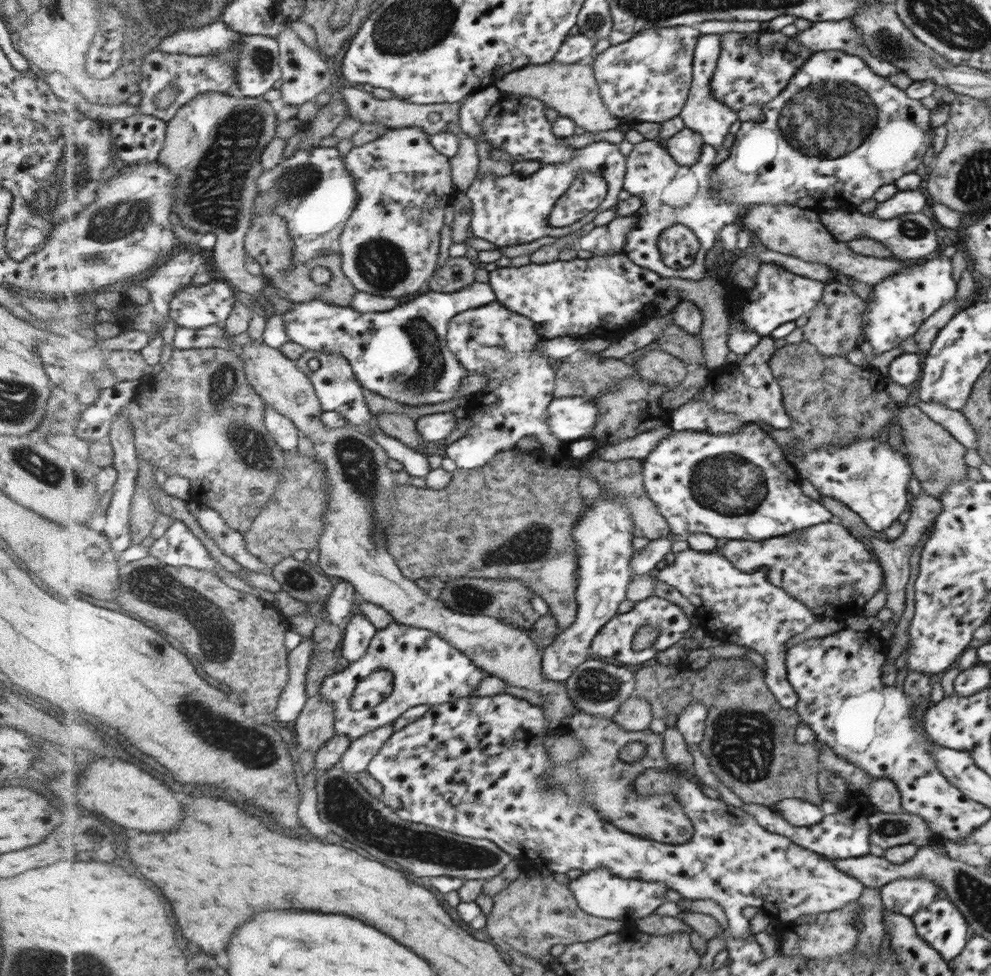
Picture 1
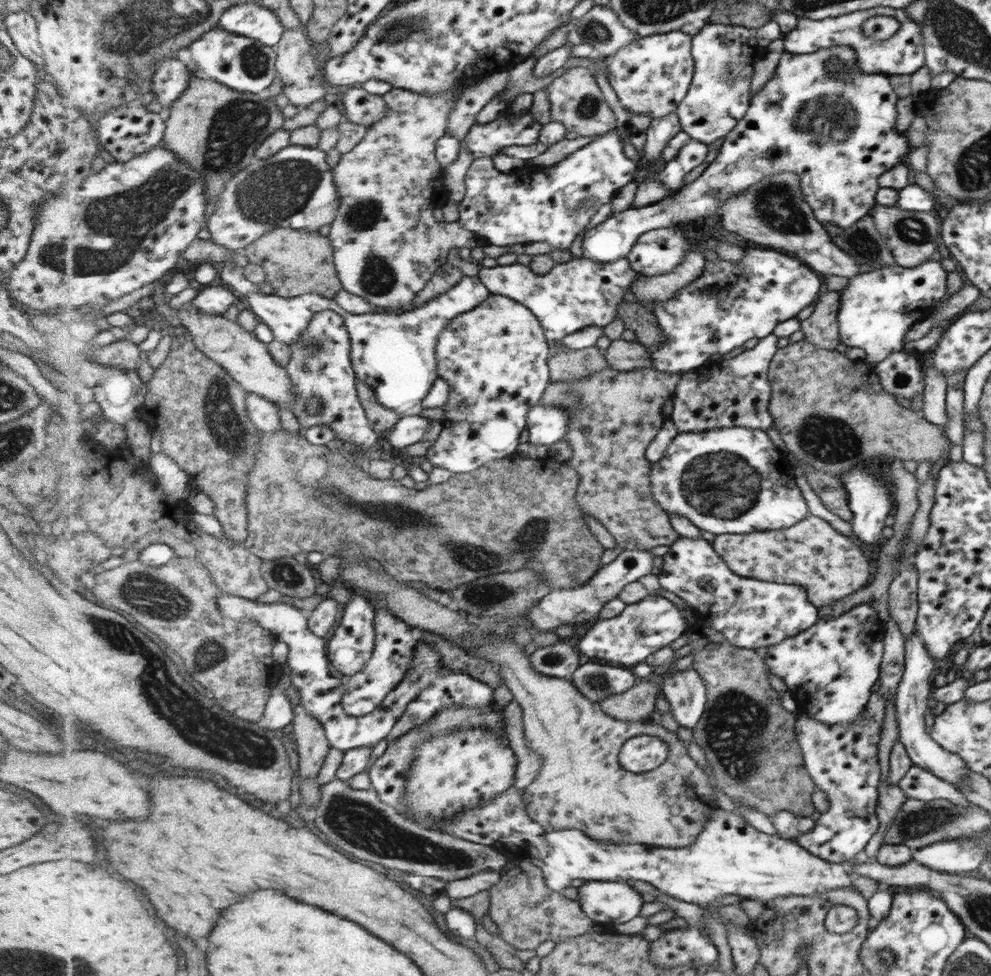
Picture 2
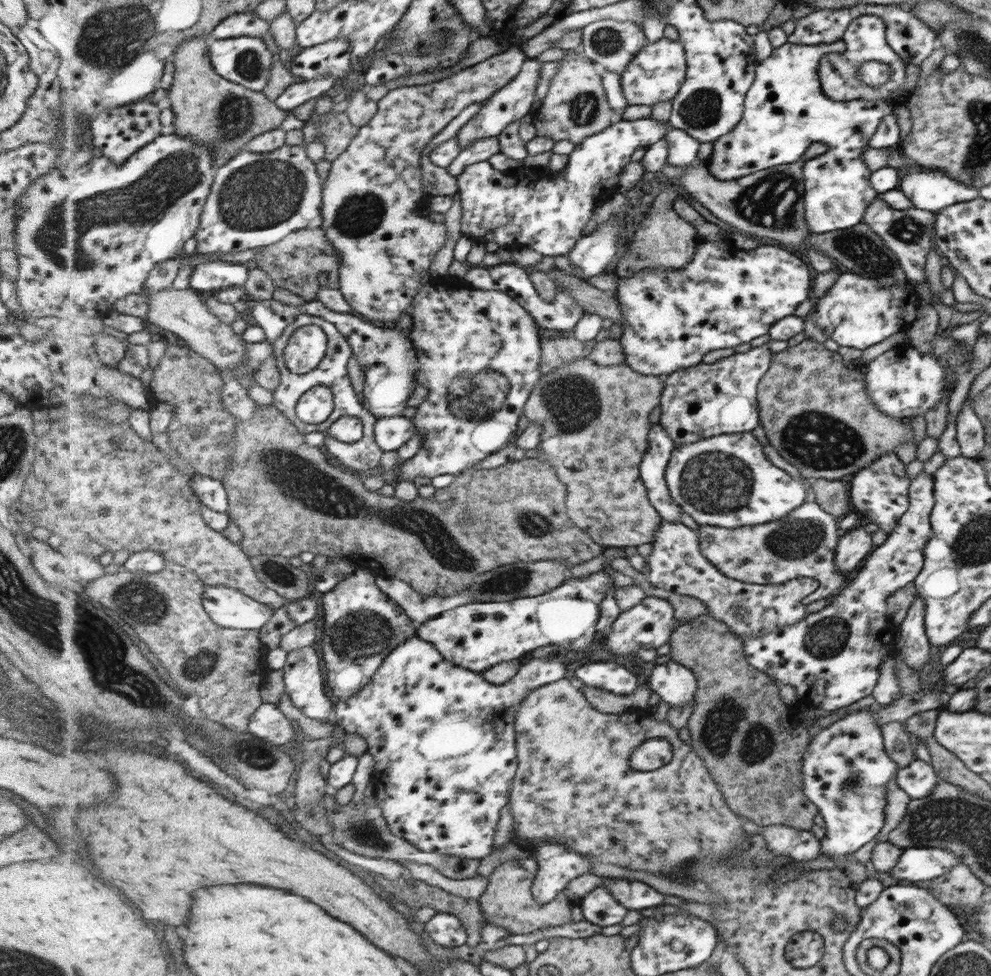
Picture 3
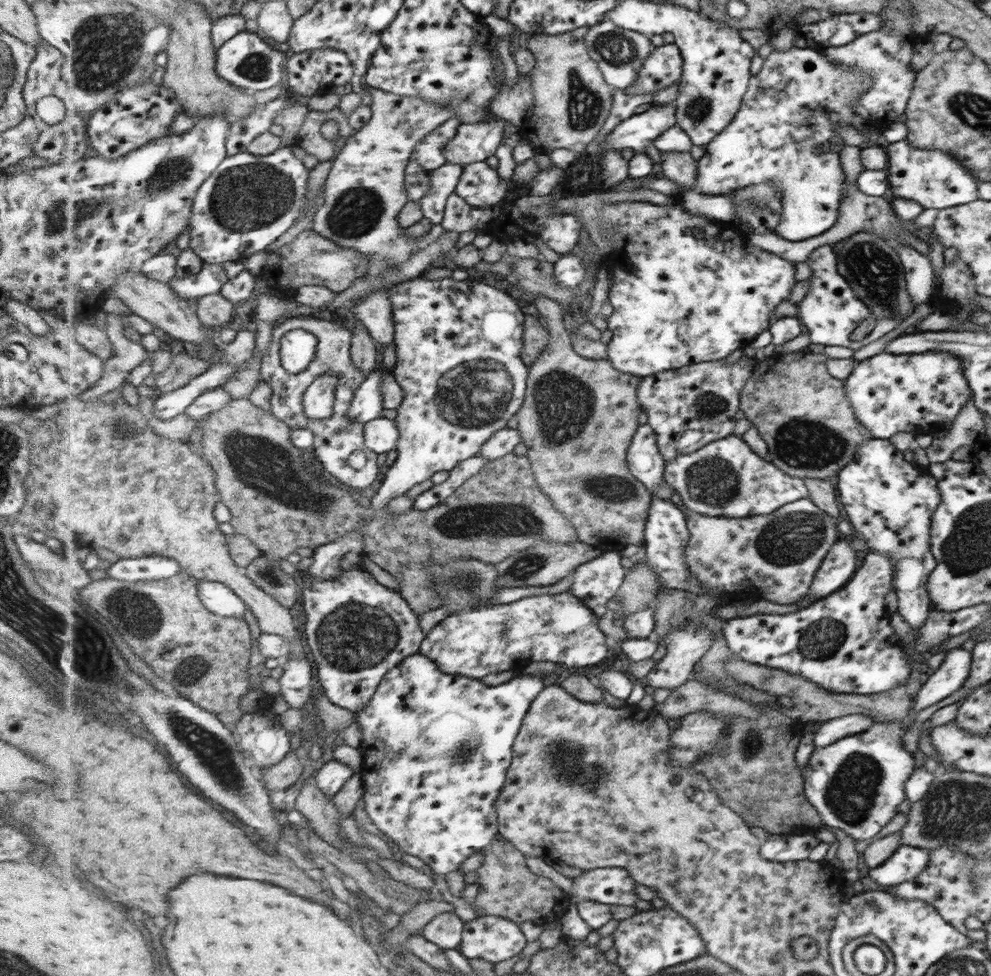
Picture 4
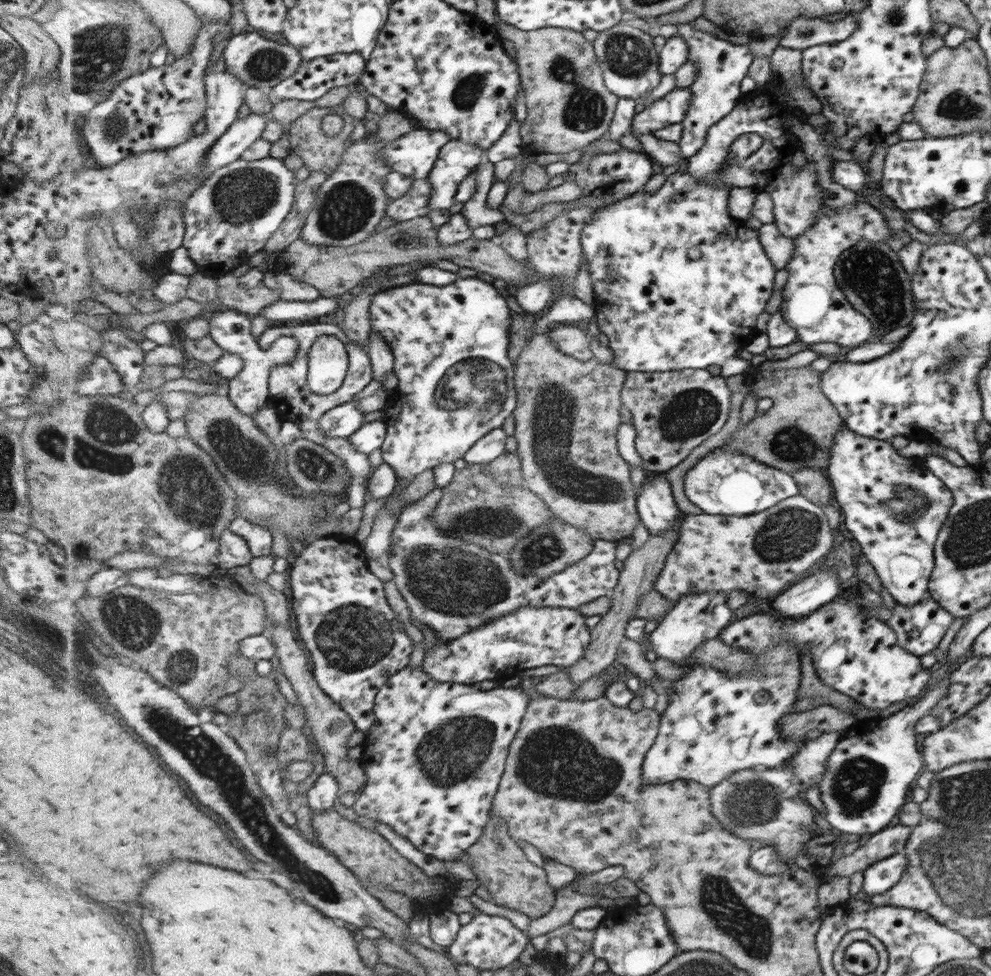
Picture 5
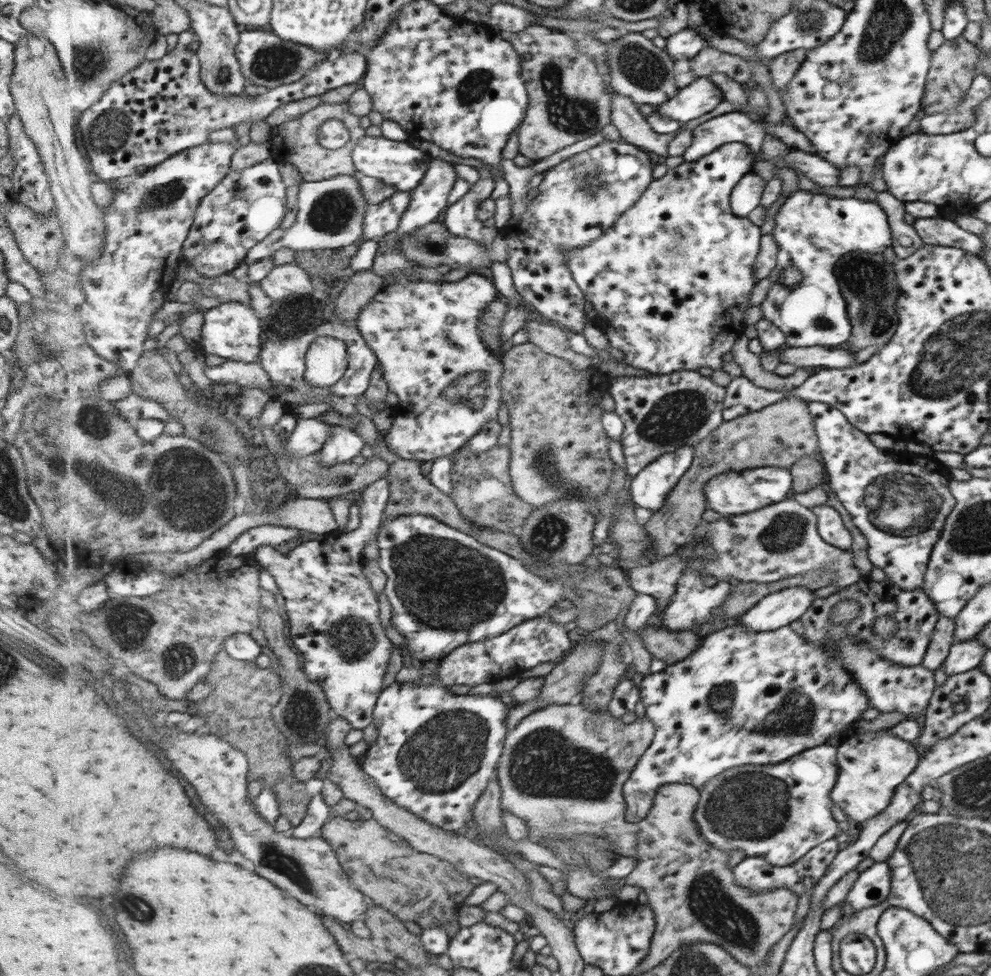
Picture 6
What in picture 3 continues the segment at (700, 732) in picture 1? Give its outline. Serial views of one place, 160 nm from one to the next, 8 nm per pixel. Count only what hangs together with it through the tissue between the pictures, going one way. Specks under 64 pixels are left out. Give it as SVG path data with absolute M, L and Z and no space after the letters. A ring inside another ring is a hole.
M676 660L656 665L648 682L650 688L671 708L680 708L697 700L698 677L692 669Z

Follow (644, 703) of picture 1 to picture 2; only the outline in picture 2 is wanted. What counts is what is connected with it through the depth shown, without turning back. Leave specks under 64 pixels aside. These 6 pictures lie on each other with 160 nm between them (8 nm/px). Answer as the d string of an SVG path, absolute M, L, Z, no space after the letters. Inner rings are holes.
M652 678L640 680L635 687L620 695L608 696L600 707L617 720L643 721L655 710L655 697L661 688Z

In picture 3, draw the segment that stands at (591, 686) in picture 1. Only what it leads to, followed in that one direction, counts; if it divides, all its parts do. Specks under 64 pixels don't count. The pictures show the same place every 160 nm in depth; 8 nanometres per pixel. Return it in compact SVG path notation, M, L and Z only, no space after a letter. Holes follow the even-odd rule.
M598 661L579 667L574 675L577 683L602 688L619 695L633 694L641 684L635 673L613 661Z

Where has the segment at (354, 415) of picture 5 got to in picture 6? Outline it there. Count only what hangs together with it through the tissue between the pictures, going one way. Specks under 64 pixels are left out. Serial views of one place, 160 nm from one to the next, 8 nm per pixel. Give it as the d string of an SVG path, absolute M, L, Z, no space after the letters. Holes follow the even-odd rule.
M317 418L299 419L295 432L284 442L284 449L291 459L318 452L332 435L333 428L335 426L325 424Z

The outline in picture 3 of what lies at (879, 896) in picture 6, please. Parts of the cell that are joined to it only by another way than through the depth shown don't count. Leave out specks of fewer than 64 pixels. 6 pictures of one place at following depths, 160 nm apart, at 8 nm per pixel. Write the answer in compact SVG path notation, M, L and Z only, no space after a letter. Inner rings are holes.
M904 848L896 865L885 873L886 877L897 879L899 883L907 880L921 885L945 872L951 872L960 862L960 857L944 848Z

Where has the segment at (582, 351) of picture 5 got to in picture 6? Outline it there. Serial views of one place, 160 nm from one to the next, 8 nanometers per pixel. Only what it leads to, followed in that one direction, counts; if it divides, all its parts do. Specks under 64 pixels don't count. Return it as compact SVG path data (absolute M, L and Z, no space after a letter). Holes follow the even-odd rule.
M536 318L527 321L525 328L528 332L528 341L540 346L543 352L564 358L579 370L589 368L591 357L578 354L569 348L567 328L559 324L547 324Z

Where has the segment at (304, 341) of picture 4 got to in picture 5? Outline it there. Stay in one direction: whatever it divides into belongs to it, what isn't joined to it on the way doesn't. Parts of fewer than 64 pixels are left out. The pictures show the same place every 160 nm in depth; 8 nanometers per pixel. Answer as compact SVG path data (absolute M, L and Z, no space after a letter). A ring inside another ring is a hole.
M231 309L224 312L216 312L208 315L210 321L210 335L213 340L227 353L239 354L243 357L245 366L242 372L227 381L225 392L229 394L231 401L237 406L241 413L249 417L256 417L256 414L269 406L270 396L270 372L274 366L286 365L295 360L298 351L298 342L294 336L282 336L276 340L269 350L265 350L255 340L251 332L251 320L241 311Z

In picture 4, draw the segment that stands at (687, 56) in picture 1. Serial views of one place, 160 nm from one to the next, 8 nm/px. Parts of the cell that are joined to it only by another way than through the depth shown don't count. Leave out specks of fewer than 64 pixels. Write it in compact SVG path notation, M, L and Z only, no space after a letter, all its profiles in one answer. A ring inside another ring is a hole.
M676 43L655 48L645 61L644 68L632 88L630 95L657 94L660 90L679 83L684 75L684 57Z

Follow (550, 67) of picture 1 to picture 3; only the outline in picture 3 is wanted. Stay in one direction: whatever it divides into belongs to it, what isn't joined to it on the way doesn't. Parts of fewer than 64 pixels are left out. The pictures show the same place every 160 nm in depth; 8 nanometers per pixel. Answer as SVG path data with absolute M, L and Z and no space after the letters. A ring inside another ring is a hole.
M580 49L569 52L560 62L561 66L552 78L547 96L539 106L537 134L550 136L557 142L569 140L578 145L609 128L615 120L615 111L608 101L602 74L593 61L583 58Z

